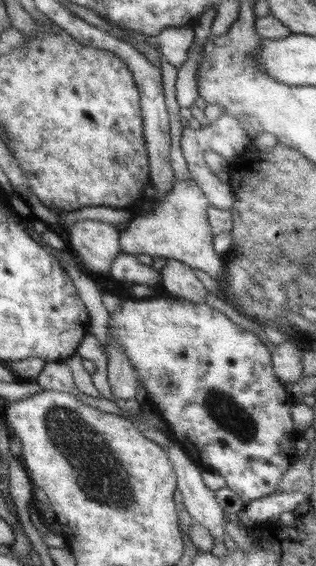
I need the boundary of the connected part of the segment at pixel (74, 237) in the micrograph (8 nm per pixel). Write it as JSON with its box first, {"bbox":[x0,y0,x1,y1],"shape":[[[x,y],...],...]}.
{"bbox":[68,220,122,275],"shape":[[[78,220],[68,228],[68,250],[79,266],[91,275],[111,272],[115,257],[122,252],[121,233],[114,224]]]}

